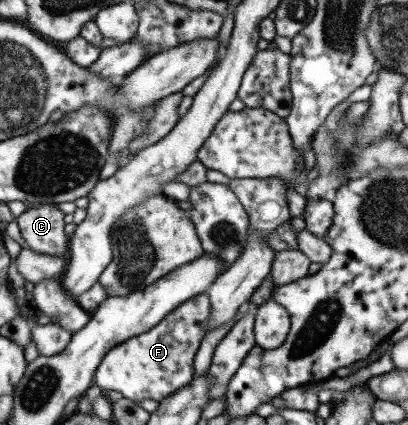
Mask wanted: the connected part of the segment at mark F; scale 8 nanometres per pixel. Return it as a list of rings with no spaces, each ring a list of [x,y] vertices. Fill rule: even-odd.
[[[203,292],[189,298],[189,300],[185,300],[177,308],[173,308],[169,314],[163,316],[147,332],[133,336],[107,351],[102,356],[99,365],[97,365],[92,383],[95,383],[103,394],[106,394],[109,390],[116,390],[123,397],[135,402],[140,402],[143,398],[151,398],[151,400],[157,402],[167,398],[167,396],[175,392],[175,389],[185,386],[191,380],[193,358],[201,343],[202,336],[205,334],[202,325],[207,322],[209,314],[209,297],[207,297],[207,293]]]

